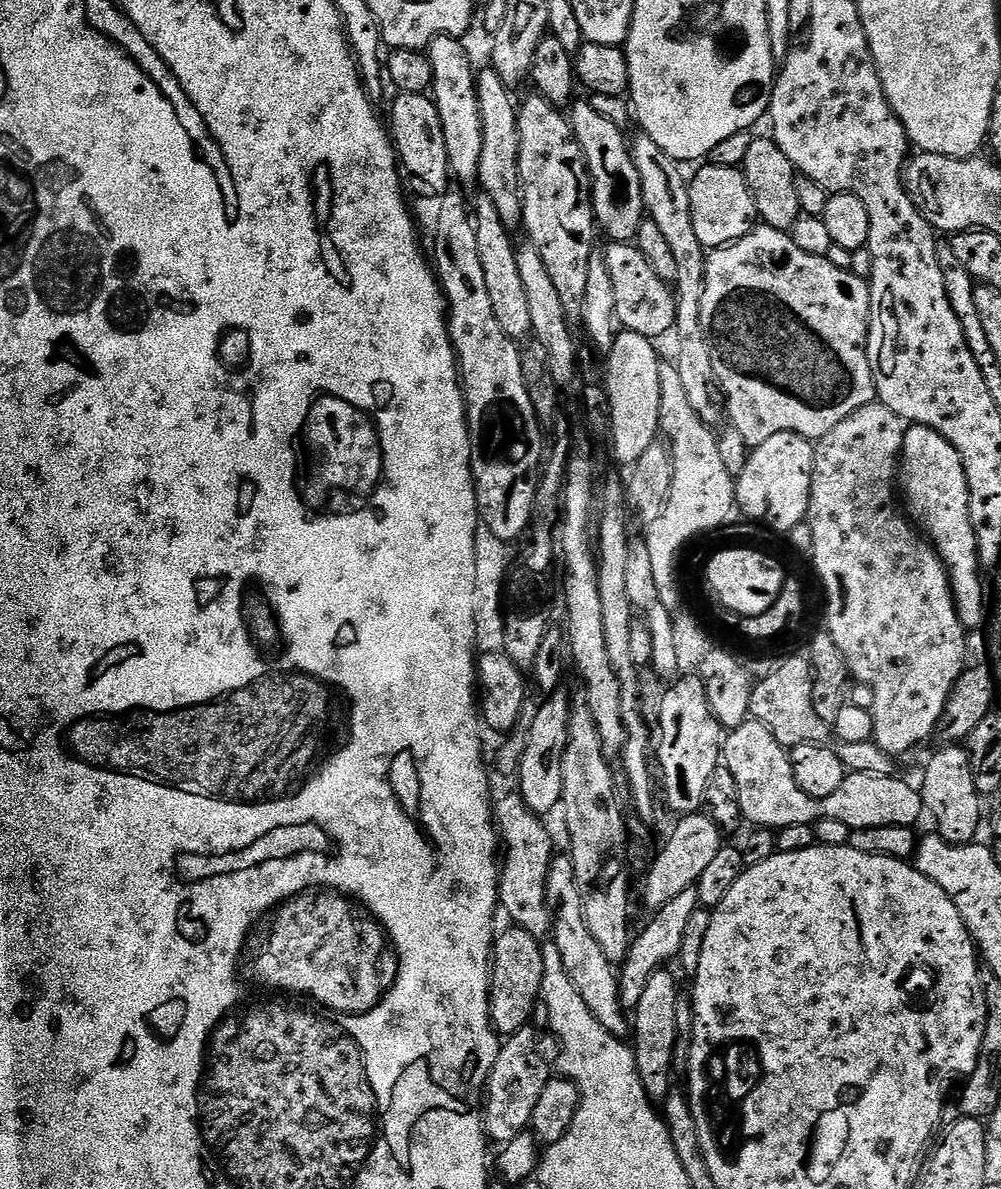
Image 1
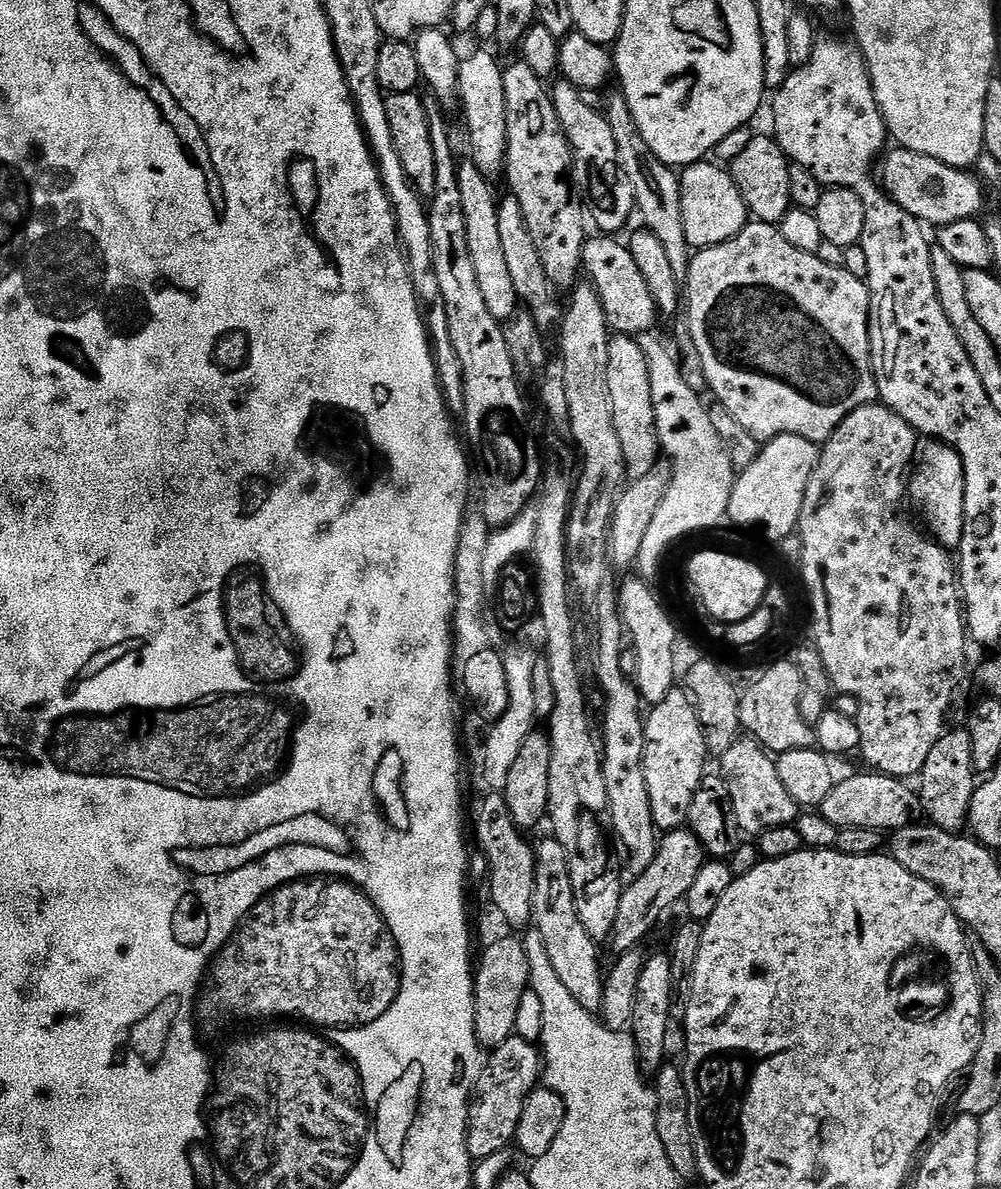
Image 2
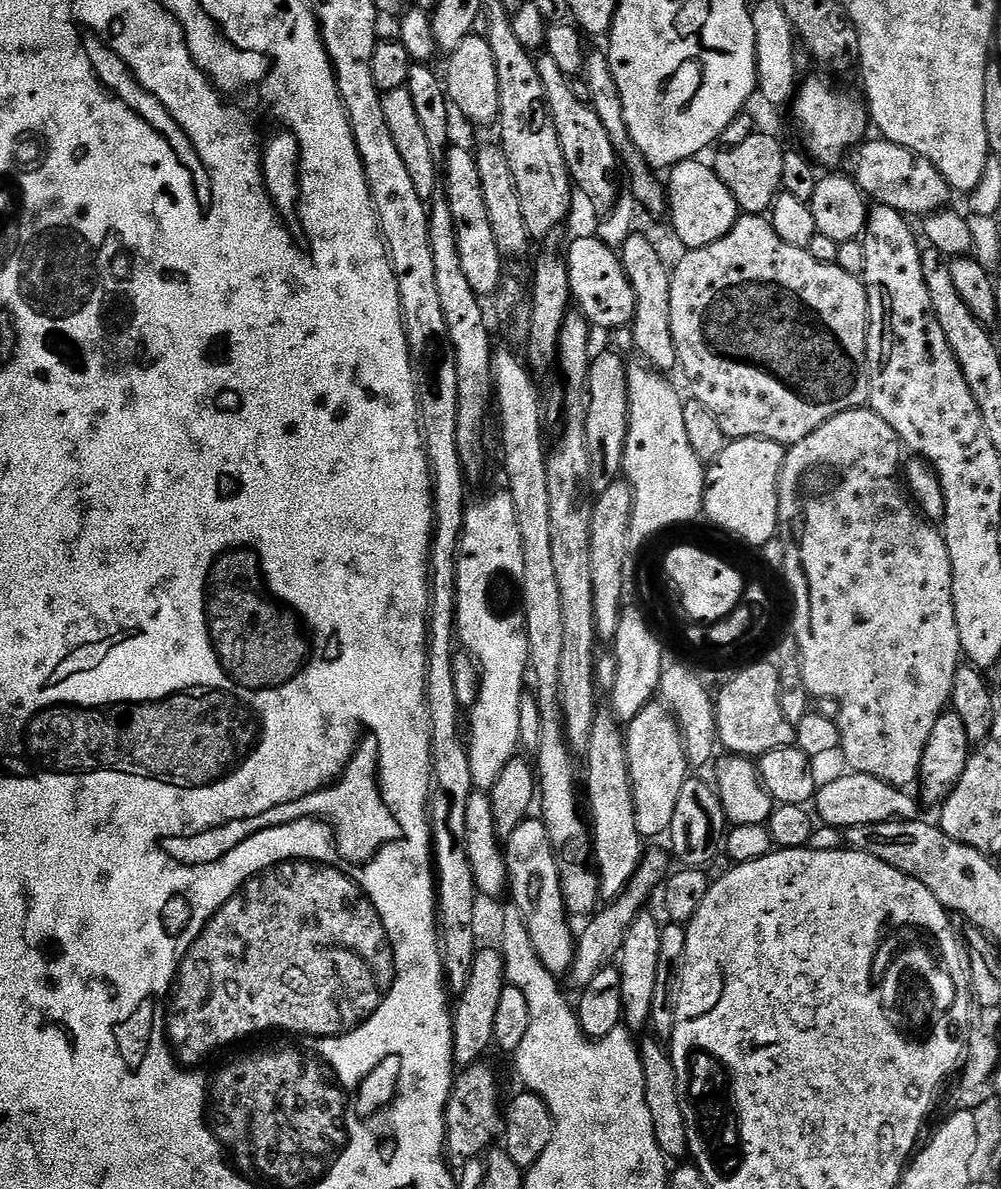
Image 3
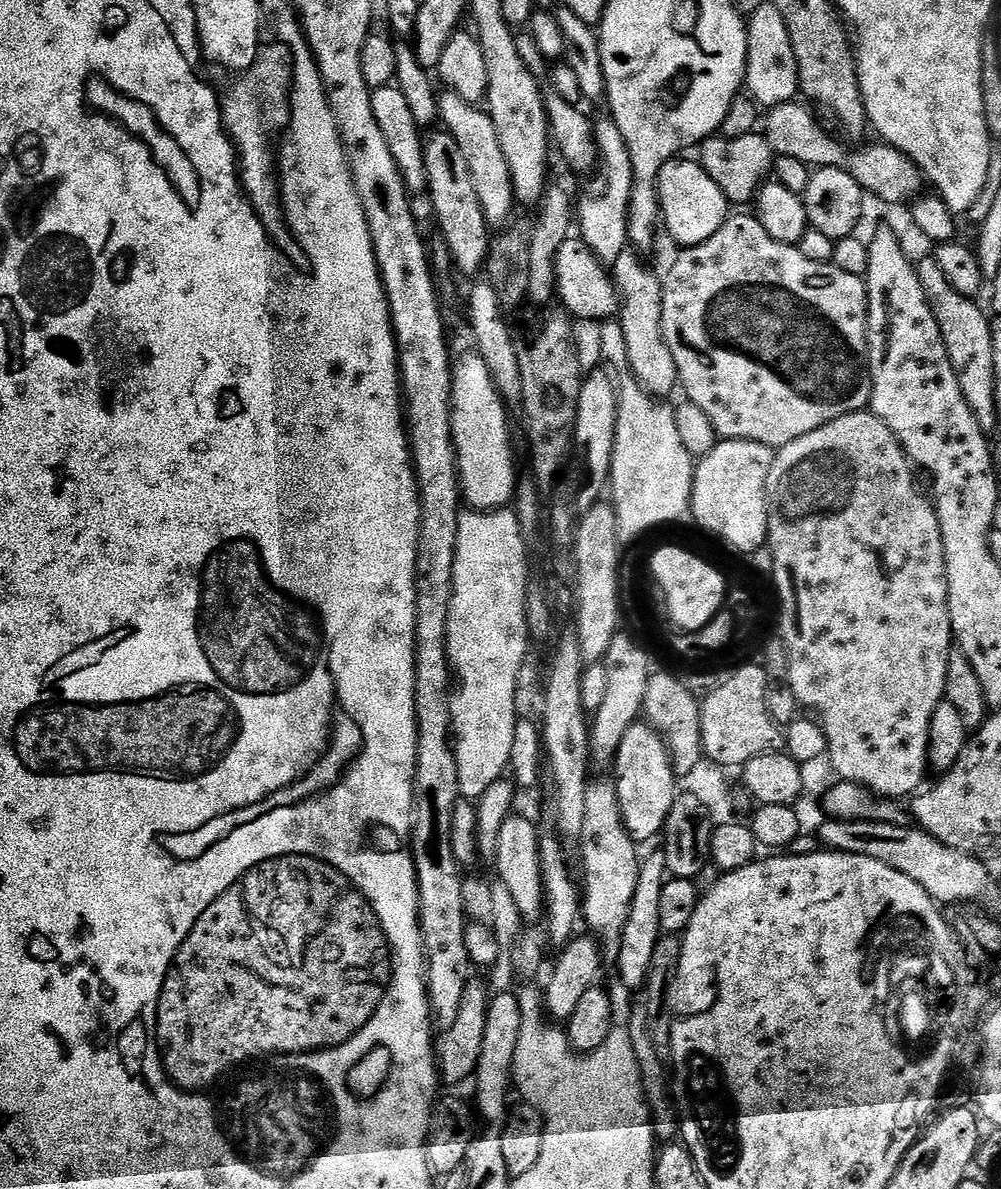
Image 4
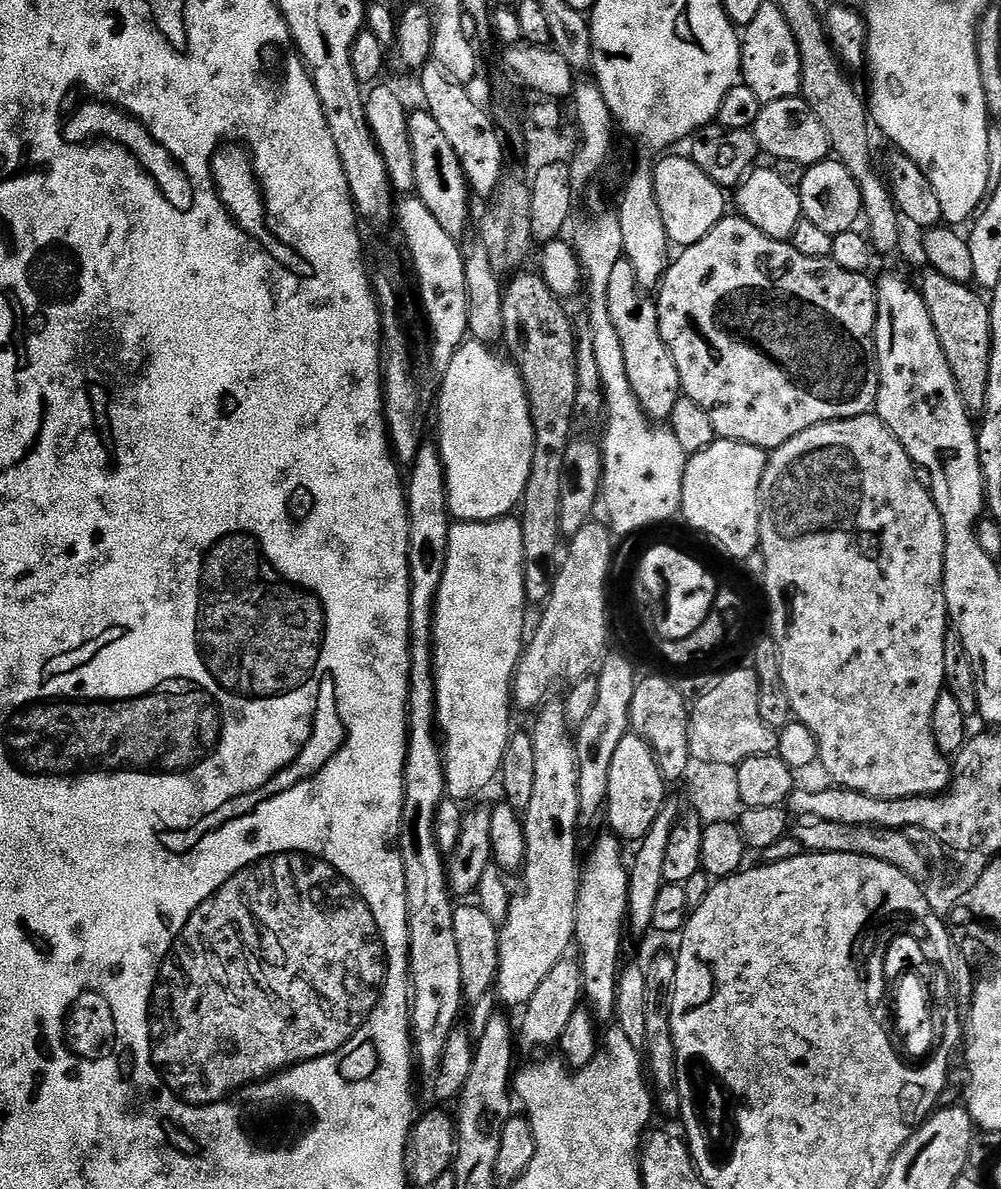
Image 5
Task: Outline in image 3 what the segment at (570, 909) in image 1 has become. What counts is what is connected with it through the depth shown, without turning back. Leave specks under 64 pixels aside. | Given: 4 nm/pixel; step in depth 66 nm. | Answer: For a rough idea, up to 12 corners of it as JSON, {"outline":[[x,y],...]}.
{"outline":[[543,819],[507,833],[512,888],[557,978],[576,962],[562,865]]}

